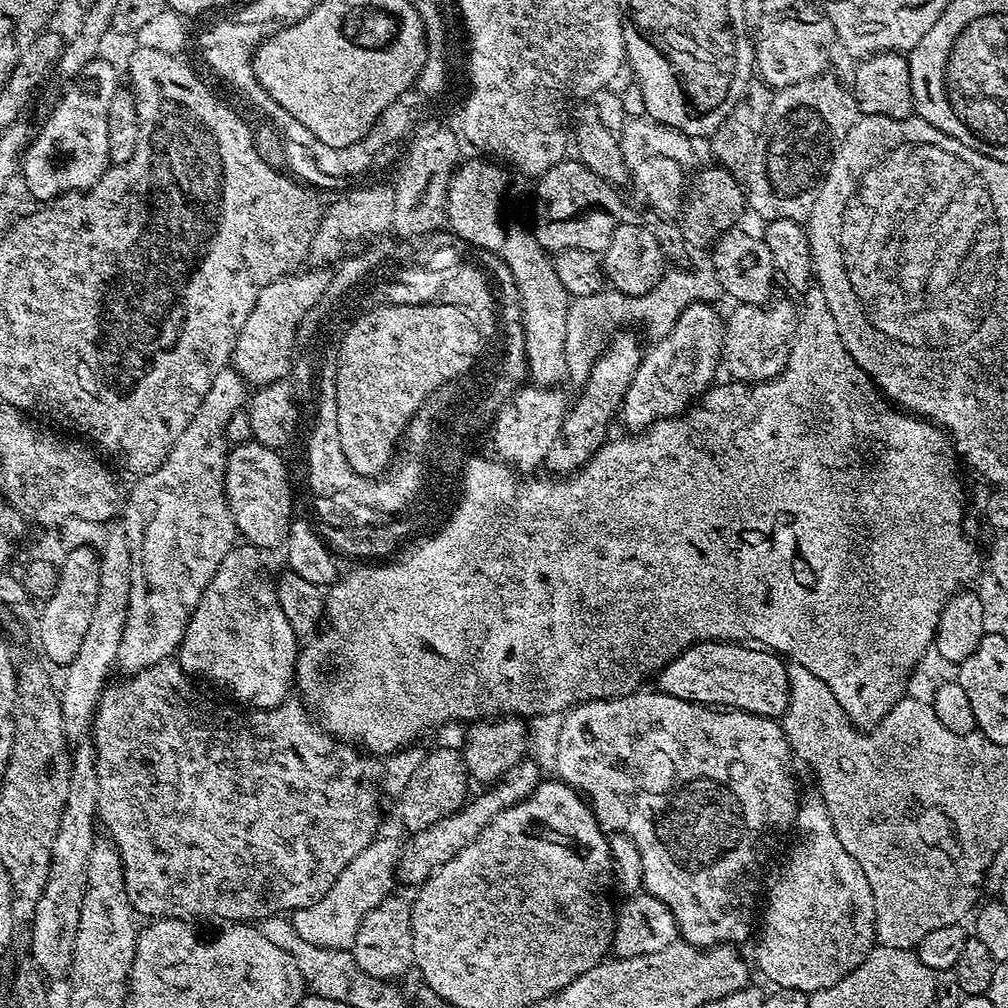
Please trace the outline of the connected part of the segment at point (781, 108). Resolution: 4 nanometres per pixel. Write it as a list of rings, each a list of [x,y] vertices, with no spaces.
[[[831,74],[812,77],[797,85],[779,89],[772,97],[772,105],[765,122],[764,133],[754,151],[753,160],[746,173],[746,204],[761,216],[761,221],[790,218],[801,222],[807,221],[816,208],[816,199],[820,187],[824,185],[824,177],[836,149],[850,134],[850,130],[860,119],[862,113],[855,95],[848,92]]]

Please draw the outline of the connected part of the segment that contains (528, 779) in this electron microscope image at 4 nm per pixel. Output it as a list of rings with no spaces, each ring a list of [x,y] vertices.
[[[525,758],[520,761],[518,766],[511,768],[505,774],[503,780],[480,790],[477,796],[475,793],[465,803],[464,807],[459,808],[454,814],[450,814],[446,818],[434,822],[434,826],[426,826],[426,830],[411,833],[407,837],[409,840],[405,839],[400,849],[400,861],[396,867],[396,875],[399,883],[401,885],[413,884],[413,886],[425,884],[439,868],[446,866],[446,862],[450,862],[450,858],[454,858],[454,854],[458,854],[458,850],[466,850],[466,846],[470,846],[470,842],[474,842],[474,838],[478,838],[478,834],[482,834],[482,830],[486,830],[486,826],[490,826],[490,822],[494,822],[494,818],[498,818],[498,814],[502,814],[504,808],[510,808],[528,797],[540,785],[541,779],[542,773],[540,773],[539,766],[531,758]]]

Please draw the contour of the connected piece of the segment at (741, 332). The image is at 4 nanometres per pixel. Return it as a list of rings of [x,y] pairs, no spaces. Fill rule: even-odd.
[[[777,299],[775,302],[769,303],[767,306],[761,304],[736,304],[733,307],[733,312],[726,316],[724,321],[724,346],[723,346],[723,357],[722,364],[723,367],[728,367],[728,372],[733,381],[743,382],[746,384],[763,384],[766,380],[774,380],[779,376],[780,371],[782,371],[788,364],[788,359],[790,358],[790,350],[794,346],[794,338],[796,337],[796,331],[798,330],[798,308],[795,308],[788,300]]]

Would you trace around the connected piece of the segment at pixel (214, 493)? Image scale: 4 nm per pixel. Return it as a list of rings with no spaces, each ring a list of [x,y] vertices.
[[[229,366],[223,368],[218,374],[218,378],[214,378],[214,382],[210,382],[210,390],[206,390],[206,398],[202,398],[202,406],[198,406],[198,410],[194,414],[194,418],[190,418],[190,426],[186,426],[186,430],[182,430],[182,438],[178,438],[178,442],[174,442],[174,446],[170,450],[170,454],[166,458],[166,462],[162,462],[162,466],[158,466],[158,470],[154,470],[154,474],[146,474],[139,477],[135,481],[136,484],[132,488],[132,493],[127,493],[126,503],[122,508],[122,531],[128,537],[130,550],[130,596],[129,609],[126,610],[125,629],[122,630],[122,638],[118,647],[118,654],[115,667],[124,671],[124,674],[133,672],[141,672],[150,666],[154,666],[163,660],[173,659],[177,655],[180,643],[184,641],[186,634],[186,626],[190,622],[190,618],[194,614],[194,606],[198,606],[198,598],[202,598],[202,594],[206,590],[206,586],[210,586],[210,578],[214,578],[214,574],[218,570],[218,566],[222,566],[222,558],[226,558],[226,554],[231,550],[238,540],[238,533],[234,526],[234,518],[230,514],[230,506],[228,499],[224,493],[224,475],[226,474],[226,462],[230,451],[230,443],[224,437],[224,431],[228,428],[228,419],[235,414],[236,411],[243,409],[246,404],[246,385],[244,380],[236,373],[235,368]]]

